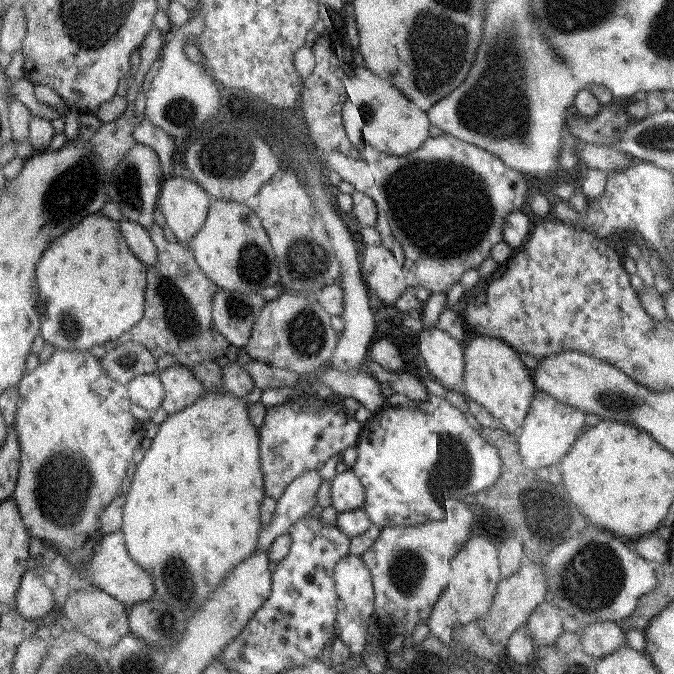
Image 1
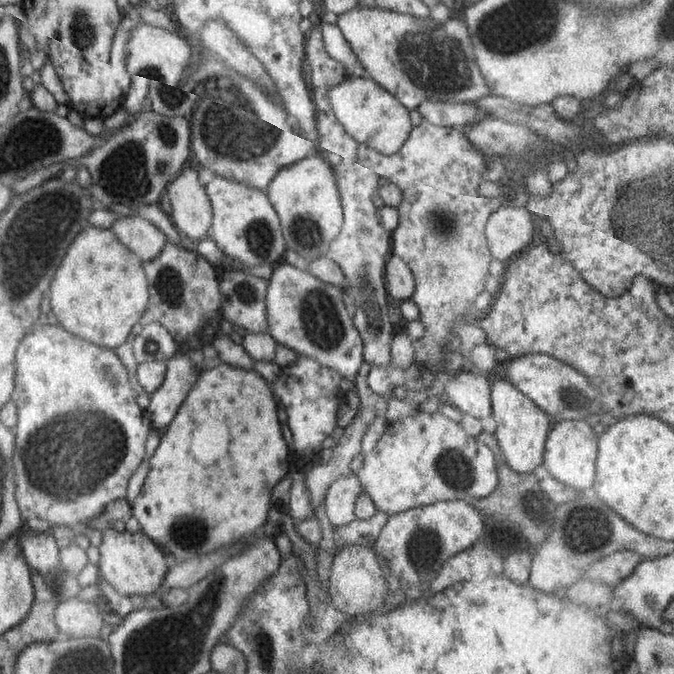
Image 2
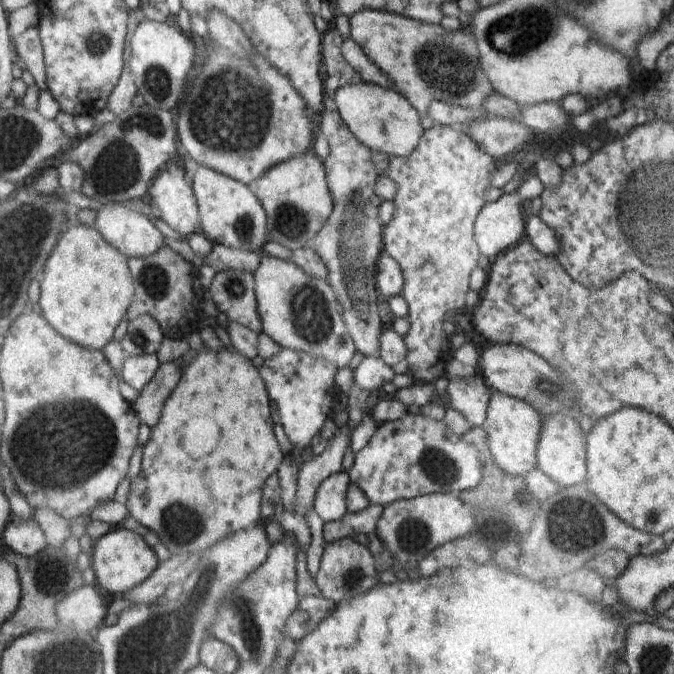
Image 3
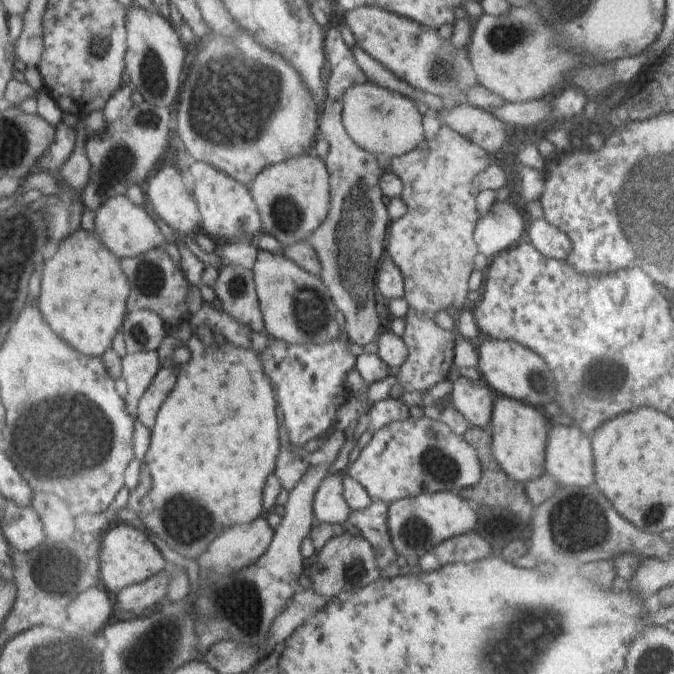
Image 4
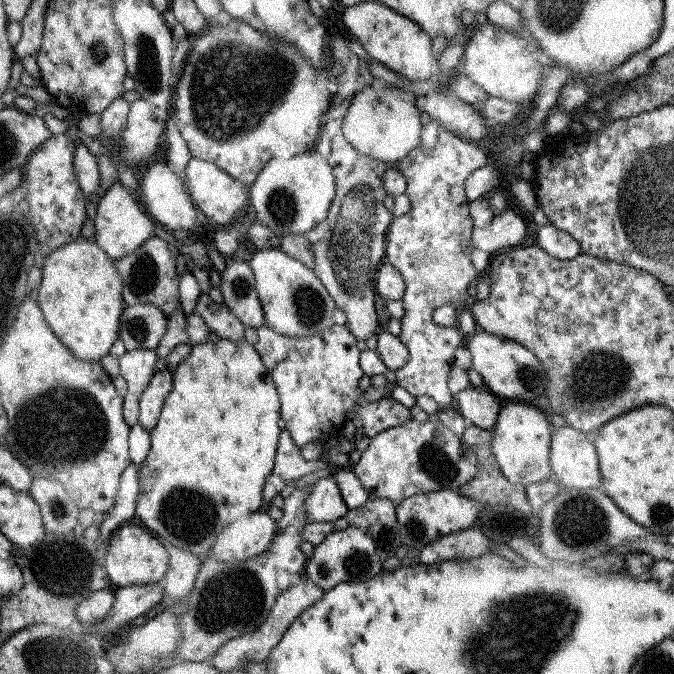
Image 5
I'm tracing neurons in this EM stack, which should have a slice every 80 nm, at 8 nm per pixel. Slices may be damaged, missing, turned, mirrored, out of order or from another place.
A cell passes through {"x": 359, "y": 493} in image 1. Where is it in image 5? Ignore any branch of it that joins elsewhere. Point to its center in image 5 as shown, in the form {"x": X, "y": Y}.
{"x": 325, "y": 503}

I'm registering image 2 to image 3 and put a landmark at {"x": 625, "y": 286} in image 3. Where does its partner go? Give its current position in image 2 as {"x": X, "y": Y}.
{"x": 636, "y": 290}

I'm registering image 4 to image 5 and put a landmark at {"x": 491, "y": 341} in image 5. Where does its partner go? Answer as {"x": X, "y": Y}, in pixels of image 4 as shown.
{"x": 491, "y": 341}

